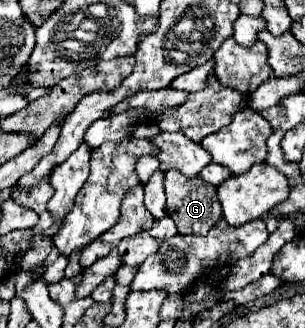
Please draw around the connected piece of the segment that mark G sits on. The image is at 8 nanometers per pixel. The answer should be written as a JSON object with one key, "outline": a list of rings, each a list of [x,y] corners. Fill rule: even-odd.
{"outline":[[[167,171],[165,191],[167,191],[167,215],[175,221],[177,231],[181,235],[207,235],[209,229],[221,219],[217,187],[205,183],[201,177],[185,177],[179,171]]]}

